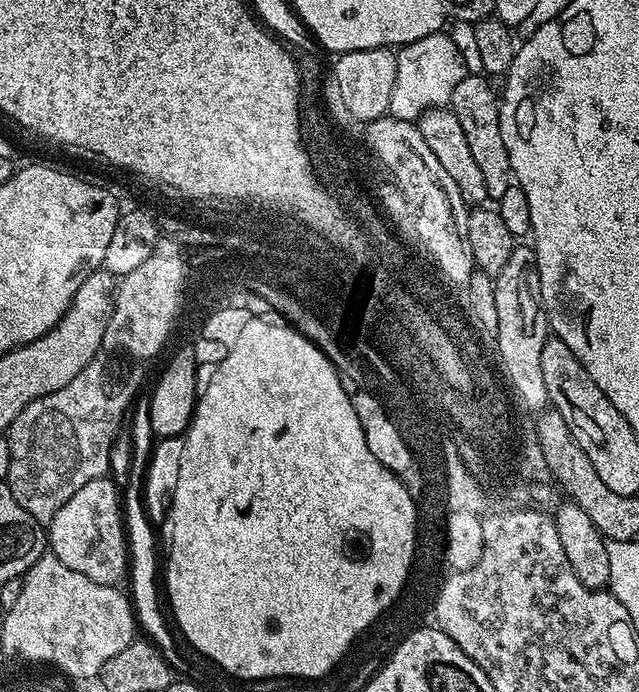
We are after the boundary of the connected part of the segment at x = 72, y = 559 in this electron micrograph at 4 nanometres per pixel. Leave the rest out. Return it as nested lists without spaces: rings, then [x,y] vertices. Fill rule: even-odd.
[[[105,478],[86,482],[47,521],[46,544],[55,559],[66,562],[78,574],[86,574],[90,582],[119,585],[130,568],[130,545],[126,539],[122,492],[116,481]]]

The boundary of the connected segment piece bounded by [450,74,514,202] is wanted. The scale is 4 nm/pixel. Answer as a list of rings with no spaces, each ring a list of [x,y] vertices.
[[[468,74],[454,87],[450,110],[462,125],[466,134],[466,143],[470,146],[470,155],[480,167],[486,190],[493,201],[499,201],[506,188],[514,184],[510,154],[506,154],[506,142],[502,142],[500,125],[500,96],[492,89],[493,81],[484,74]]]

